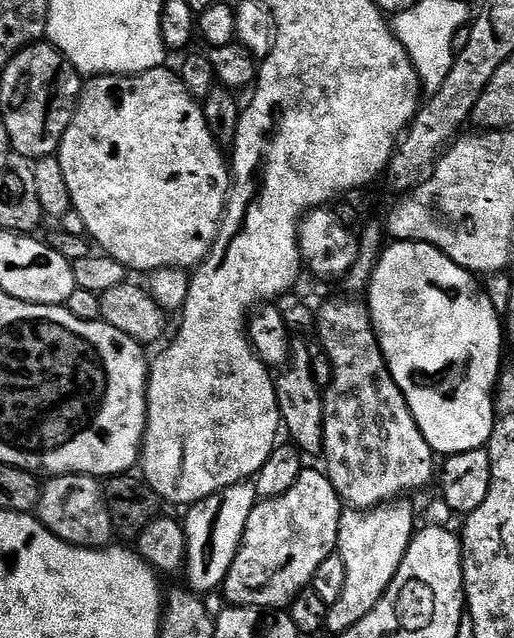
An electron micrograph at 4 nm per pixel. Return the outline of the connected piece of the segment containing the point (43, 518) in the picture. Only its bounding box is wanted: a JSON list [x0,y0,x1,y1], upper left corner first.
[38,474,114,550]

